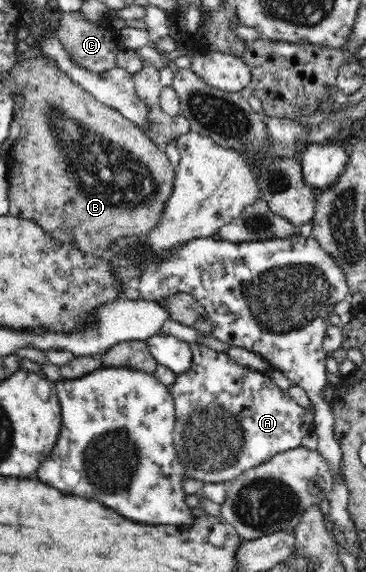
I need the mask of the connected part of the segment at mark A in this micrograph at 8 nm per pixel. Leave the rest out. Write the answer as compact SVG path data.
M192 342L190 343L192 350L192 365L187 369L186 373L179 373L176 376L175 382L170 385L170 393L174 398L175 407L175 428L174 428L174 440L175 449L177 449L179 455L179 461L181 465L185 467L187 476L197 480L202 480L204 483L227 483L236 479L242 472L259 466L263 462L271 460L276 454L285 452L301 446L303 438L312 434L316 428L314 423L314 407L310 406L309 409L301 407L286 391L278 388L273 382L273 379L266 374L266 372L251 370L241 365L235 364L235 361L231 360L231 357L223 352L217 352L203 344Z

